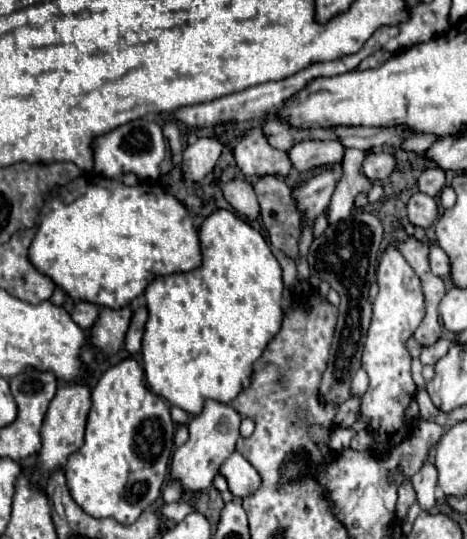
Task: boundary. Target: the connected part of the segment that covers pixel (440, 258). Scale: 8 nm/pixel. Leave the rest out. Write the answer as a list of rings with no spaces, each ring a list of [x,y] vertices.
[[[431,245],[431,251],[429,251],[429,267],[439,277],[449,275],[449,269],[451,269],[449,257],[445,255],[445,251],[439,245]]]

